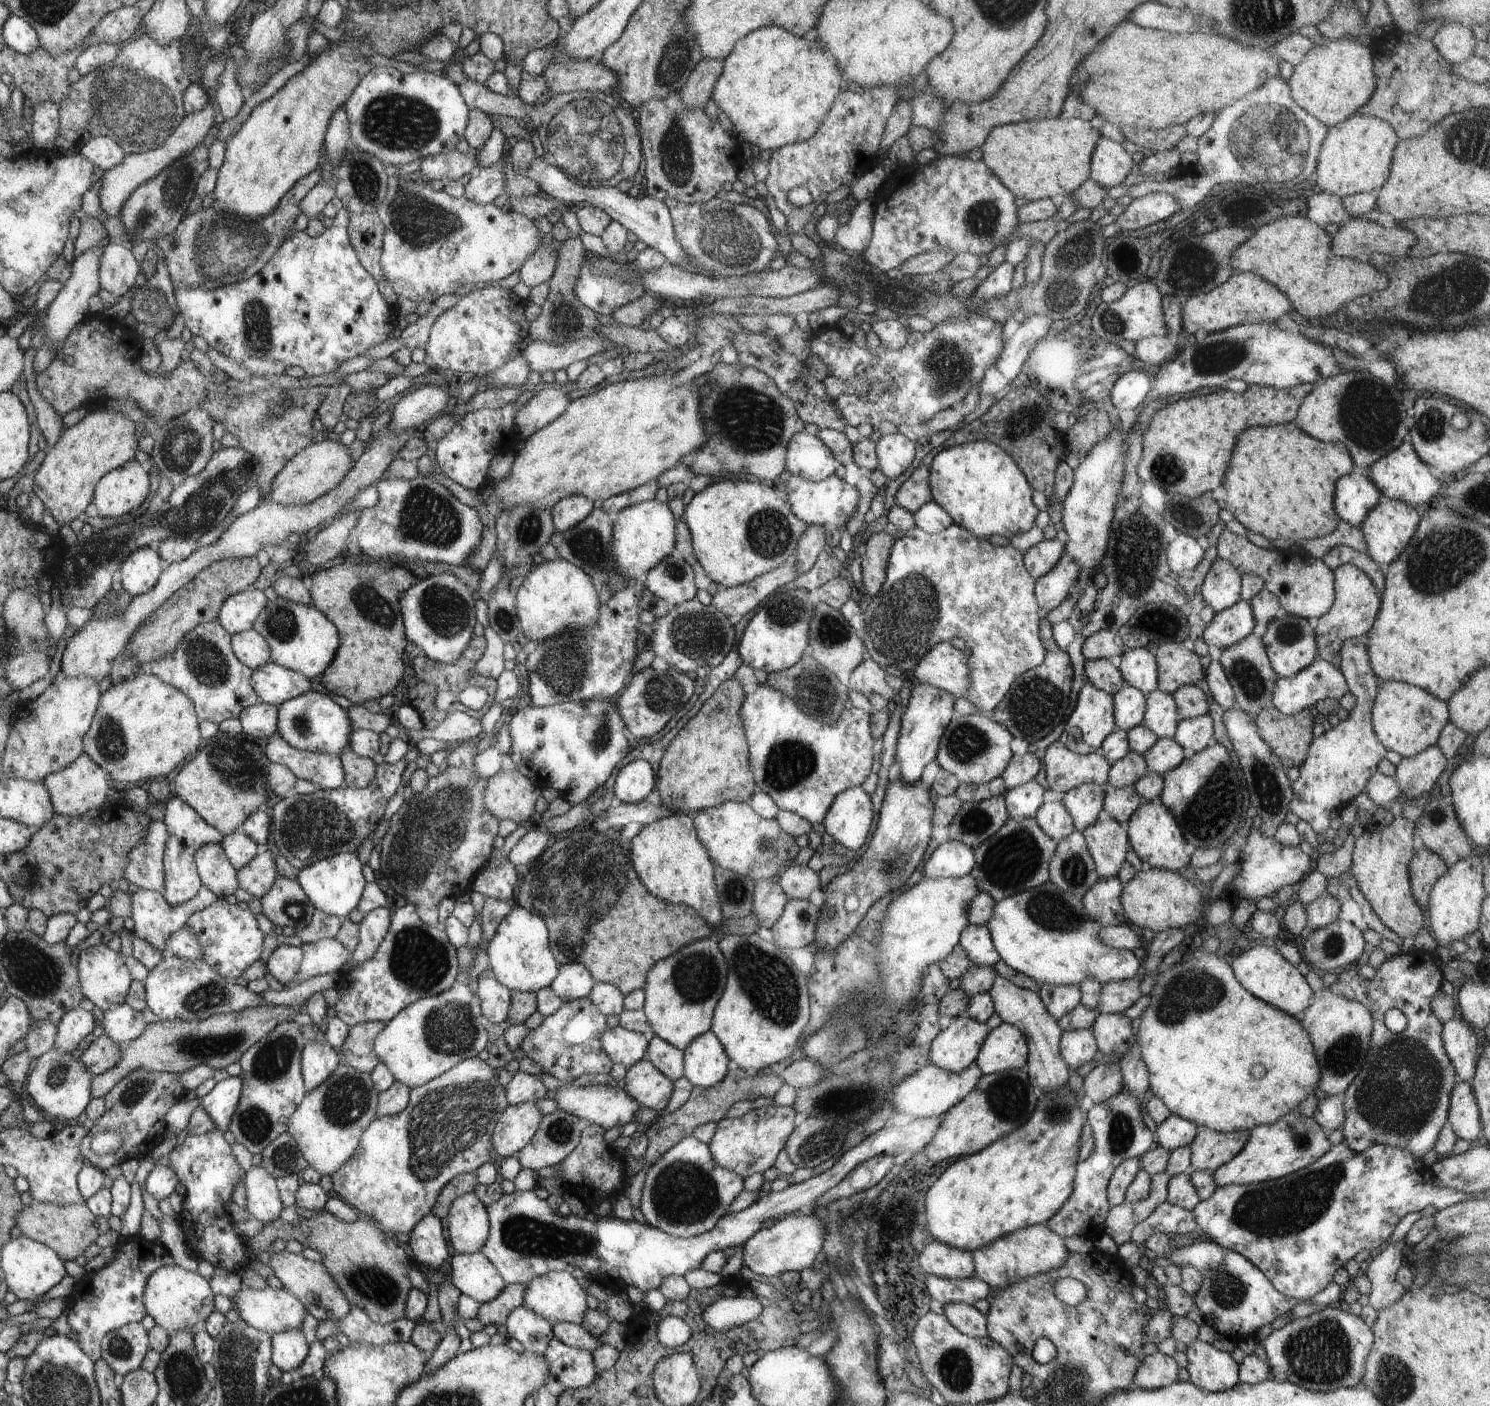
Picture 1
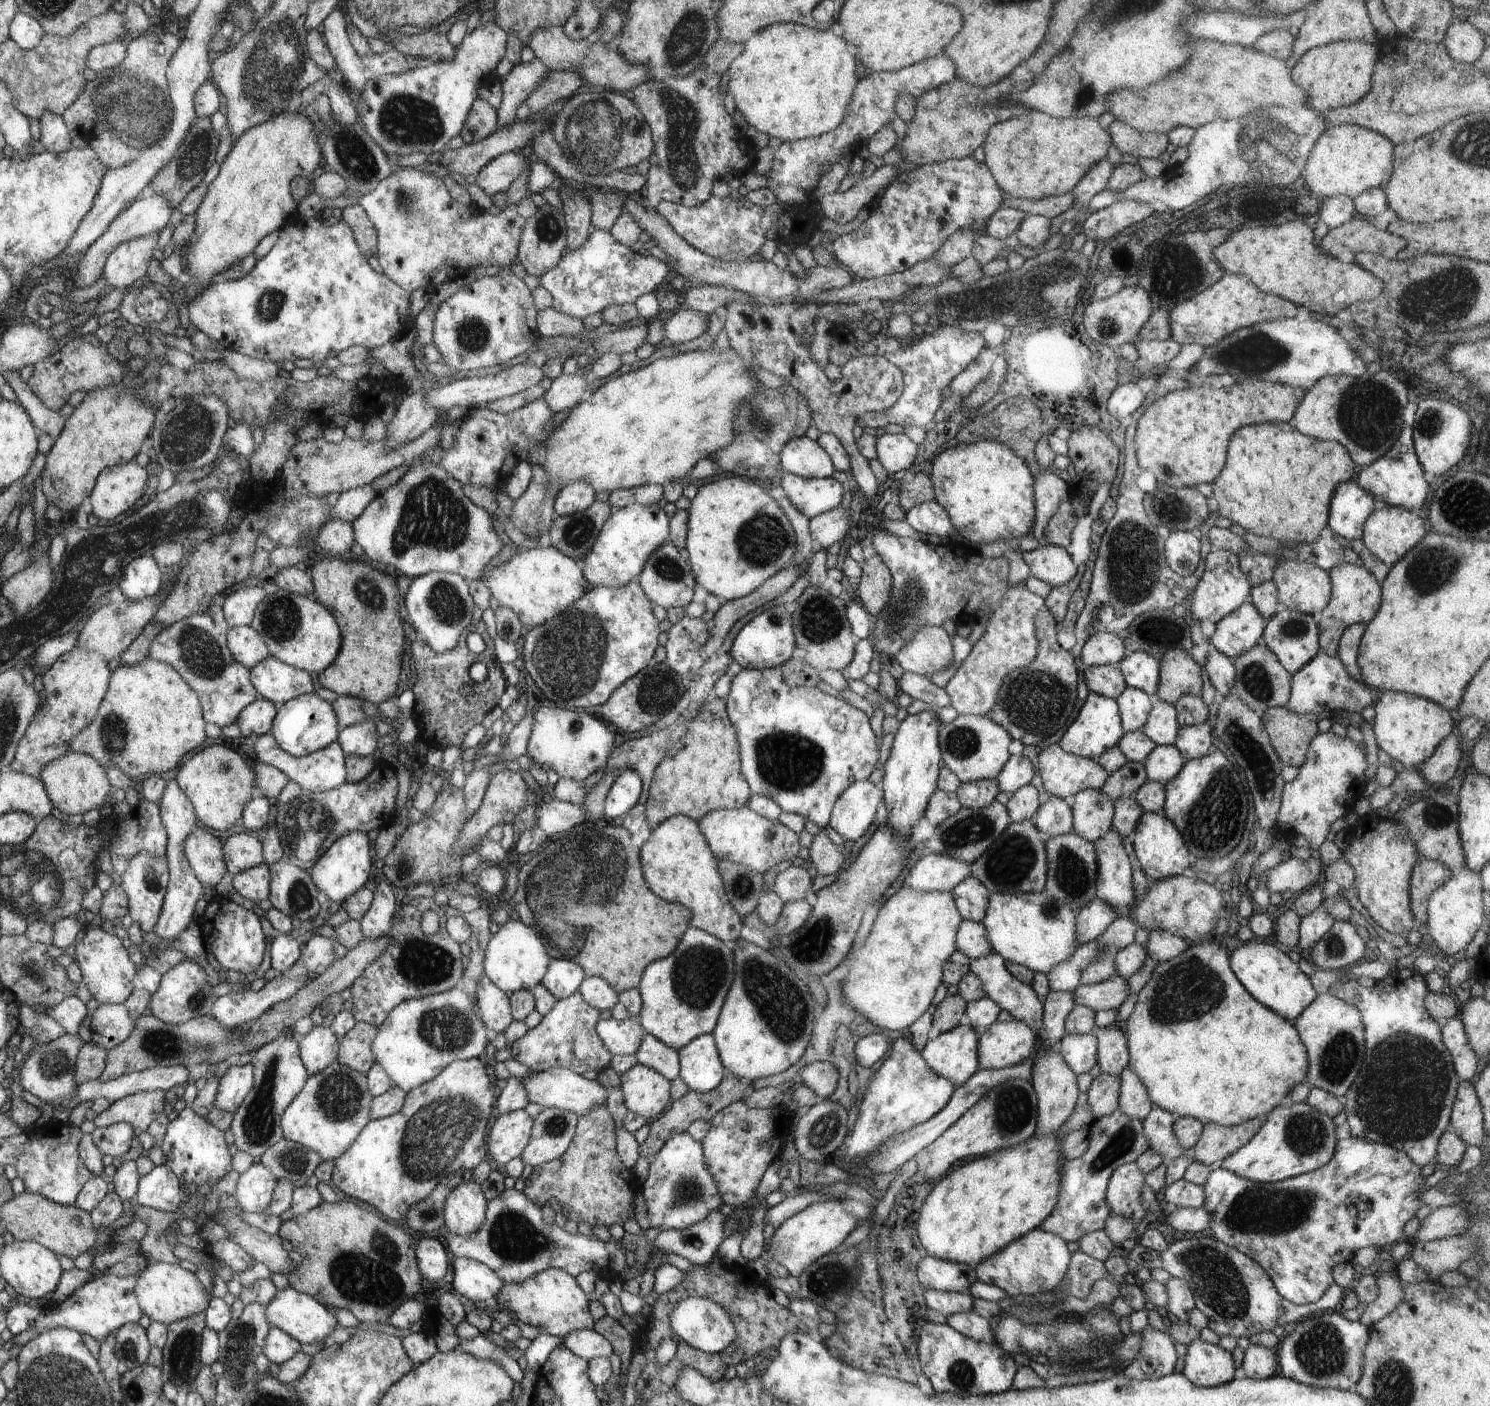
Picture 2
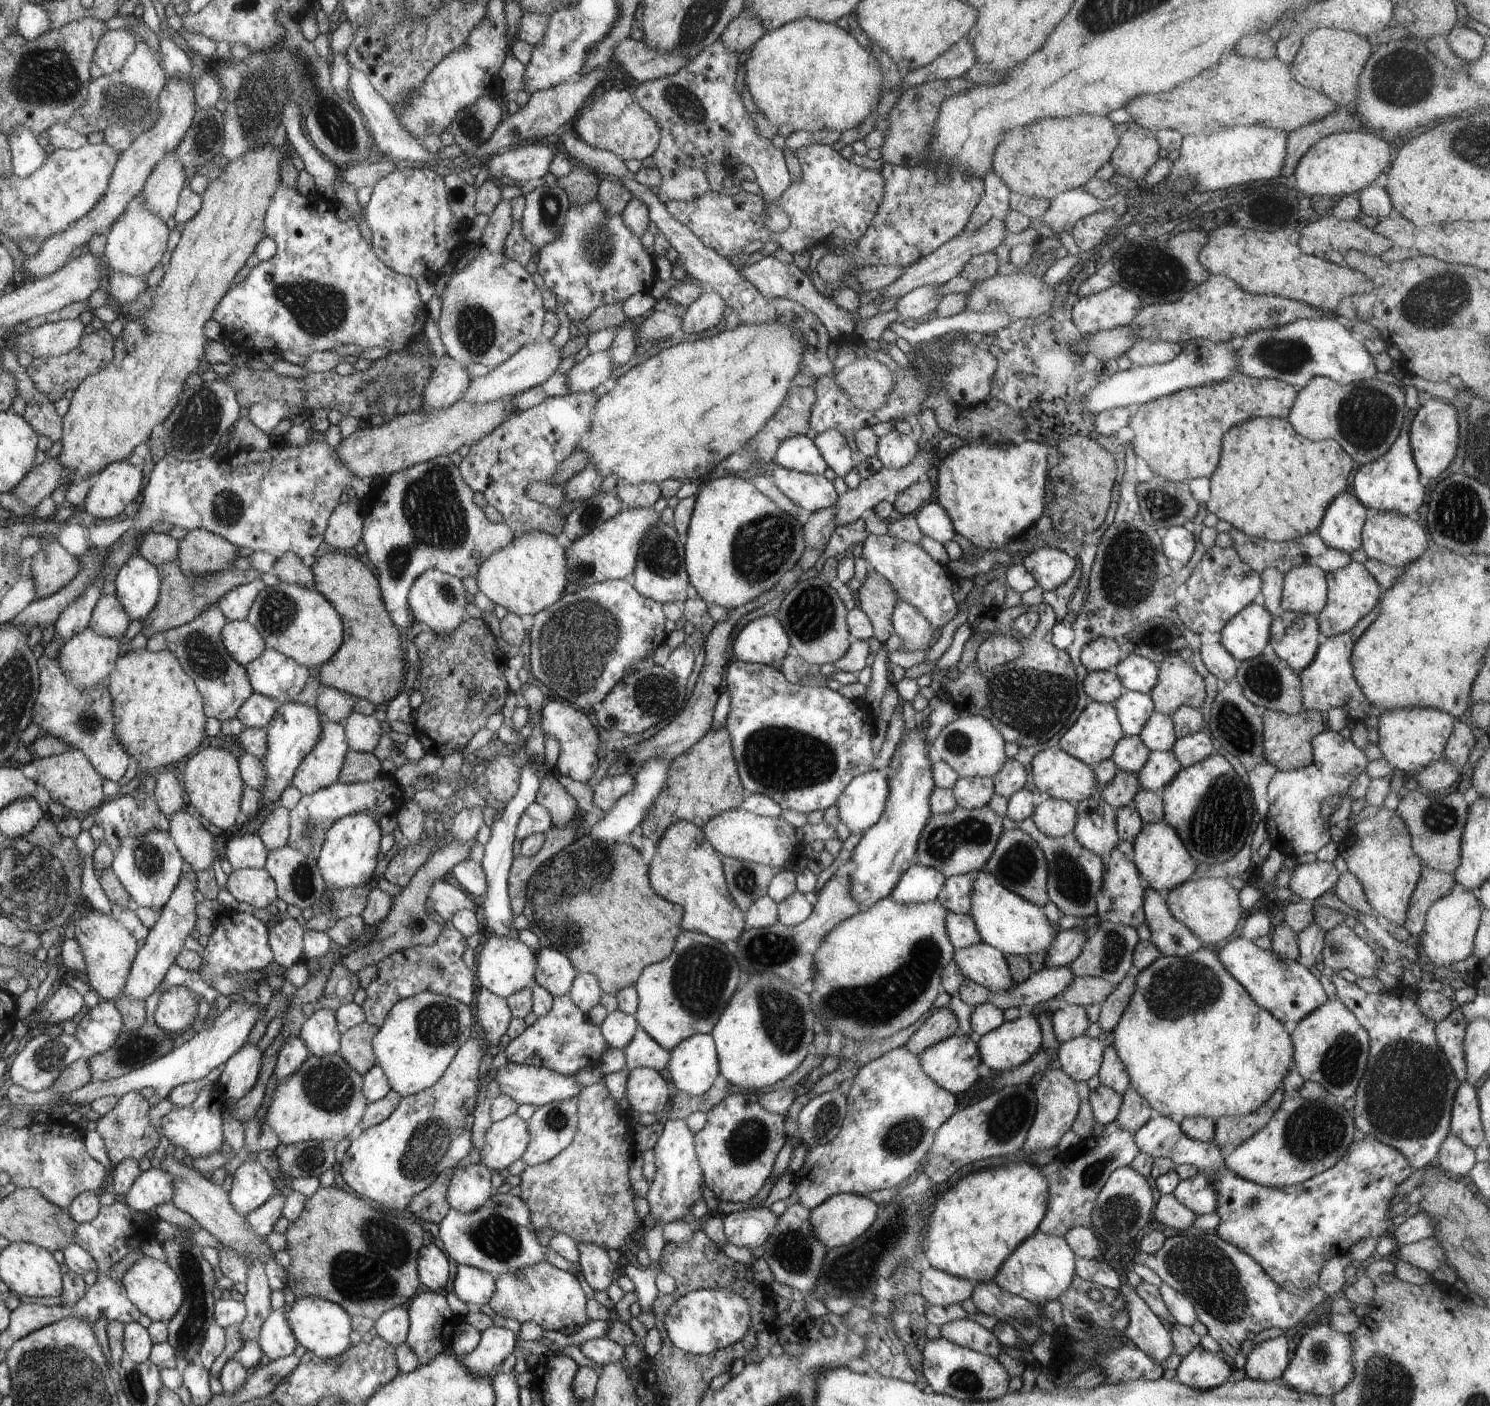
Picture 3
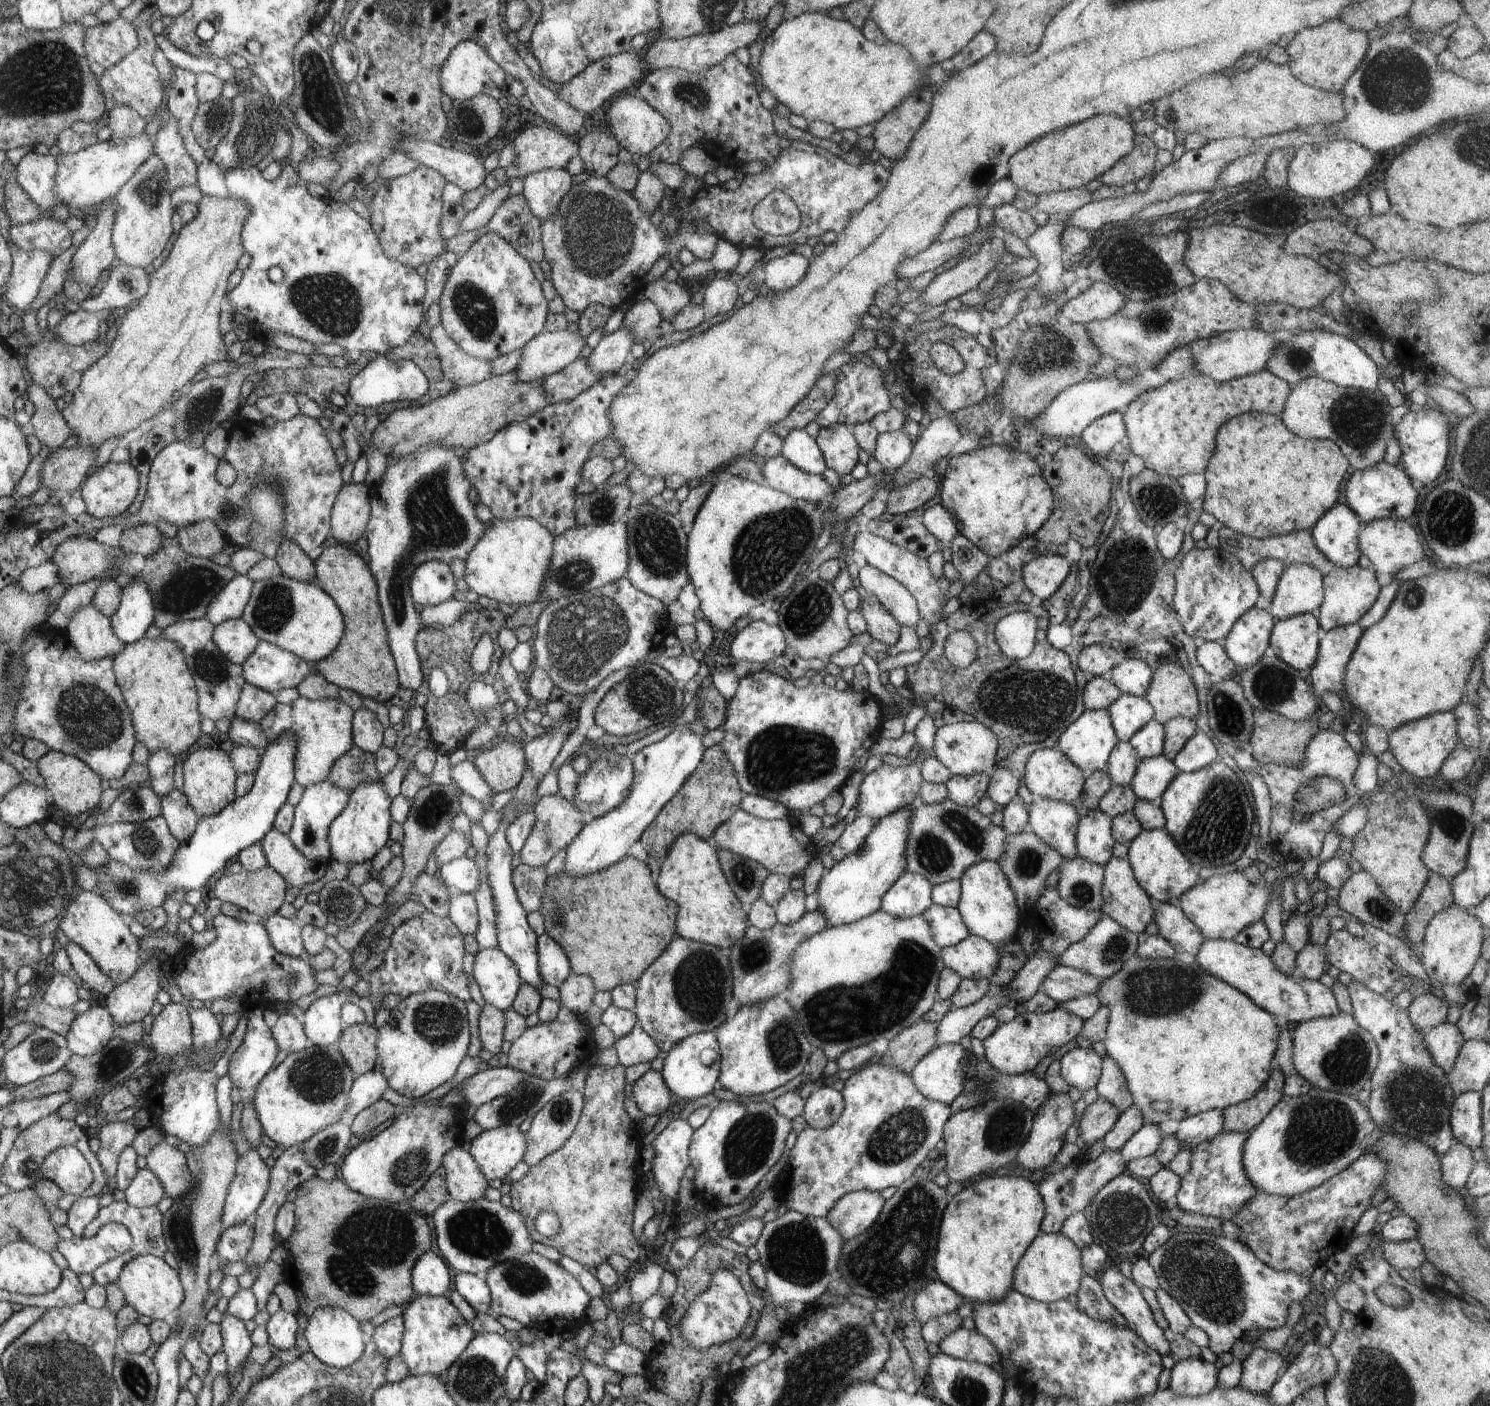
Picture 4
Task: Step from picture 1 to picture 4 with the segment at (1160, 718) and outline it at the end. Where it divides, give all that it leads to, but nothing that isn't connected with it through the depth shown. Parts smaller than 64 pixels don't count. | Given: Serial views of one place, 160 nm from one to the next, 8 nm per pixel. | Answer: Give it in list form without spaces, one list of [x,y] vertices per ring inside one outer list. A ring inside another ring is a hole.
[[[1152,719],[1145,724],[1128,741],[1141,759],[1155,757],[1163,753],[1165,745],[1165,728],[1162,723]]]

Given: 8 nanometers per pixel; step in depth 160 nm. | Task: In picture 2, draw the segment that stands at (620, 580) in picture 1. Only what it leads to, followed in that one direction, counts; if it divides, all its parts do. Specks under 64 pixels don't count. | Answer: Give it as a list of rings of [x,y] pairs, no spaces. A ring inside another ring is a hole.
[[[594,501],[590,508],[583,510],[582,513],[556,516],[546,534],[548,538],[546,544],[556,547],[576,562],[582,562],[594,546],[612,511],[610,504]]]

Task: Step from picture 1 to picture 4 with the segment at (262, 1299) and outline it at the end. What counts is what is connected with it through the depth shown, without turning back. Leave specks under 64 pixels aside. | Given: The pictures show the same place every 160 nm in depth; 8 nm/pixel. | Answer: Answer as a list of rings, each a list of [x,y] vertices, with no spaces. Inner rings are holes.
[[[340,1307],[316,1309],[307,1319],[303,1332],[304,1343],[307,1345],[307,1350],[312,1351],[312,1354],[320,1359],[320,1362],[327,1363],[331,1367],[350,1366],[358,1361],[366,1350],[368,1337],[362,1333],[362,1323]]]

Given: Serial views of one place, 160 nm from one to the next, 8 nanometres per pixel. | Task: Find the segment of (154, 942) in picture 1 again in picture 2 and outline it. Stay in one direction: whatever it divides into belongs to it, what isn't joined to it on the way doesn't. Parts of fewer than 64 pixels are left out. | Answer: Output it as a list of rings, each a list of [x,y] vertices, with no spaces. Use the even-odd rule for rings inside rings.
[[[140,851],[130,860],[127,870],[121,876],[121,885],[129,900],[130,918],[145,935],[153,933],[159,922],[159,914],[163,910],[163,901],[170,882],[169,868],[166,856],[154,856],[149,852]]]

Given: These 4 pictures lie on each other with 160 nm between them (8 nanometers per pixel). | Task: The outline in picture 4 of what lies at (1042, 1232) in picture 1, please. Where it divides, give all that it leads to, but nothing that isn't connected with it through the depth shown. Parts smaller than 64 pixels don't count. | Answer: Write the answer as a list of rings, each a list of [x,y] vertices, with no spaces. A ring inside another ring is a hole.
[[[1061,1232],[1038,1233],[1013,1270],[1013,1289],[1043,1303],[1054,1303],[1078,1294],[1080,1279],[1084,1276],[1081,1250]]]

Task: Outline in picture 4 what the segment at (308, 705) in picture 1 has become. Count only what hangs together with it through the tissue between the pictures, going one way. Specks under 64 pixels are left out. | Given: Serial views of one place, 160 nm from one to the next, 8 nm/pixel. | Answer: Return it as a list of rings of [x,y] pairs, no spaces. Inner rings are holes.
[[[284,733],[274,745],[268,745],[262,750],[251,791],[243,797],[238,797],[236,802],[228,805],[220,814],[201,818],[192,836],[176,851],[173,863],[169,867],[160,873],[139,871],[127,864],[111,860],[103,871],[92,874],[98,877],[99,890],[96,892],[102,894],[116,910],[133,919],[136,913],[162,907],[166,898],[180,888],[190,891],[203,890],[204,886],[210,887],[217,876],[226,872],[228,860],[232,856],[240,854],[247,846],[258,844],[271,832],[275,816],[287,802],[290,787],[295,783],[296,760],[298,760],[298,742],[290,733]]]

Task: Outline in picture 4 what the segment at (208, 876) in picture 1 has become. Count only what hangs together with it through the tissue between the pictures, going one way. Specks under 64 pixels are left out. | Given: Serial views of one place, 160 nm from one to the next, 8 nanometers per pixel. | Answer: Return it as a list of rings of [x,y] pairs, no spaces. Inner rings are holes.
[[[176,788],[161,798],[162,814],[170,827],[170,831],[181,844],[185,843],[199,825],[199,813],[192,810],[186,796],[180,794]]]

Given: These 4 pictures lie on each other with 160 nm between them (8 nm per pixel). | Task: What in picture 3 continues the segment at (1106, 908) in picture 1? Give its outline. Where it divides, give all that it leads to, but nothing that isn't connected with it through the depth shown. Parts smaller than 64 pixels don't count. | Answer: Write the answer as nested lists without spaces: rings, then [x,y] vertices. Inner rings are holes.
[[[1062,929],[1045,956],[1046,967],[1071,965],[1082,952],[1089,934],[1080,929]]]

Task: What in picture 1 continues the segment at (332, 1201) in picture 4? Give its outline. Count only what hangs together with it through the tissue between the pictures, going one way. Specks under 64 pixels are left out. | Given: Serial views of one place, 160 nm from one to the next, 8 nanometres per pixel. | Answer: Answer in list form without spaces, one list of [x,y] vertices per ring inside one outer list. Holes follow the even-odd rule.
[[[322,1210],[318,1216],[302,1219],[295,1225],[281,1219],[265,1224],[262,1232],[249,1240],[249,1245],[257,1255],[267,1250],[277,1238],[298,1240],[302,1246],[320,1252],[323,1265],[331,1271],[351,1306],[367,1311],[377,1323],[387,1325],[406,1318],[407,1296],[413,1287],[406,1276],[408,1256],[396,1240],[388,1238],[384,1230],[378,1230],[374,1221],[360,1216],[356,1222],[344,1222],[331,1212]]]

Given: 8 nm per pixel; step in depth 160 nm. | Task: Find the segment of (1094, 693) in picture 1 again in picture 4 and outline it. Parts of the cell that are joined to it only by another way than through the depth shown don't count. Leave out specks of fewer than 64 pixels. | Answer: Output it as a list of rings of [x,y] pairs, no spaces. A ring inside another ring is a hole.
[[[1086,709],[1079,717],[1071,718],[1054,748],[1063,752],[1084,773],[1089,774],[1106,770],[1110,753],[1119,741],[1108,709]]]

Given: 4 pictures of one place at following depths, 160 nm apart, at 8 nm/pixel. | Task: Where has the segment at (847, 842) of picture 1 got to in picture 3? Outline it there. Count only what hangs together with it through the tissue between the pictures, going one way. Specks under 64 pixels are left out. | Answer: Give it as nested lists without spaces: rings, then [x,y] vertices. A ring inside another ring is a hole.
[[[886,770],[855,776],[836,801],[839,820],[850,832],[865,833],[882,816],[889,793]]]

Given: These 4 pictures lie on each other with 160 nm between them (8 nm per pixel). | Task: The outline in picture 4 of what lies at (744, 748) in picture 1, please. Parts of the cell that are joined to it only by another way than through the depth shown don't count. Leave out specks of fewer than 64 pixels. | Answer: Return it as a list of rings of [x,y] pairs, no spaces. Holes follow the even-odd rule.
[[[721,743],[705,748],[697,769],[686,779],[683,788],[664,805],[659,816],[639,838],[647,854],[658,861],[664,860],[675,840],[684,833],[696,833],[710,840],[715,830],[738,812],[746,796],[742,787],[738,786],[739,780],[736,780],[734,769]]]

